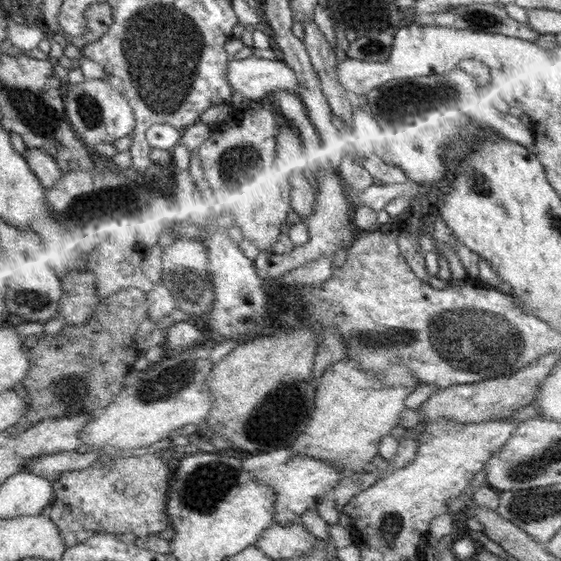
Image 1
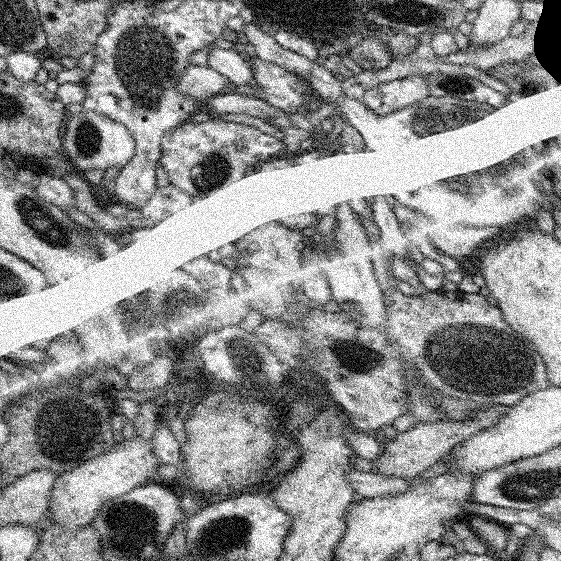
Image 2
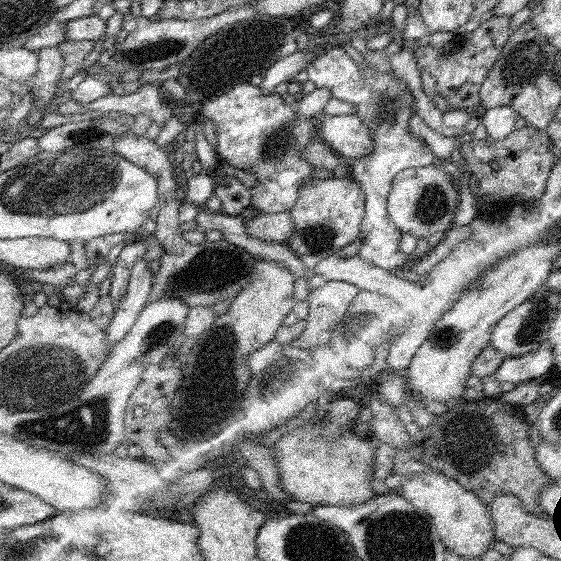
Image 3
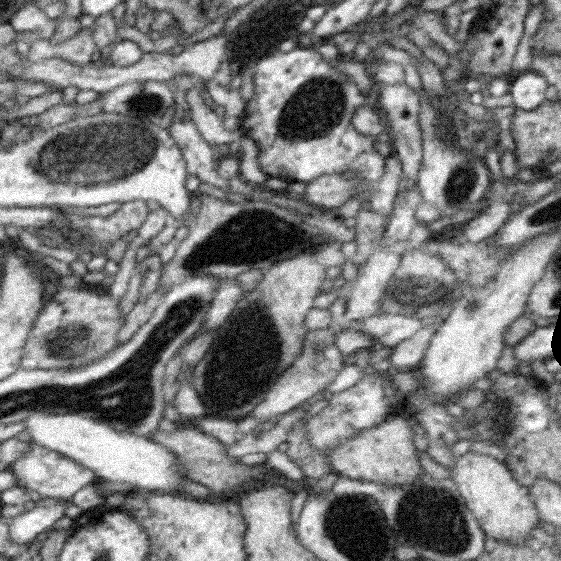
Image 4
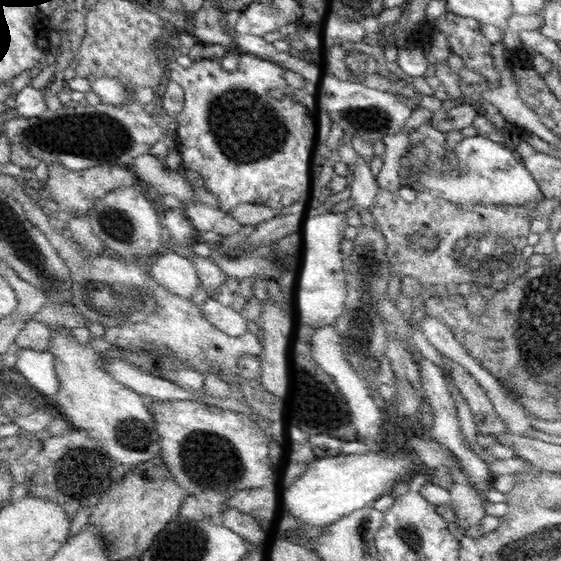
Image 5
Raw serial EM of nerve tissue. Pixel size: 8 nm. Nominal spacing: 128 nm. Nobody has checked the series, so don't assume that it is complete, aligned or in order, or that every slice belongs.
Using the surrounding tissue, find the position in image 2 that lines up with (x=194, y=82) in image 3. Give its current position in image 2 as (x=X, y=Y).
(x=334, y=37)

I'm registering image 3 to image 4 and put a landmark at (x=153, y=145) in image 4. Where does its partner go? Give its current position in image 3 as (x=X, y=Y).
(x=118, y=179)

